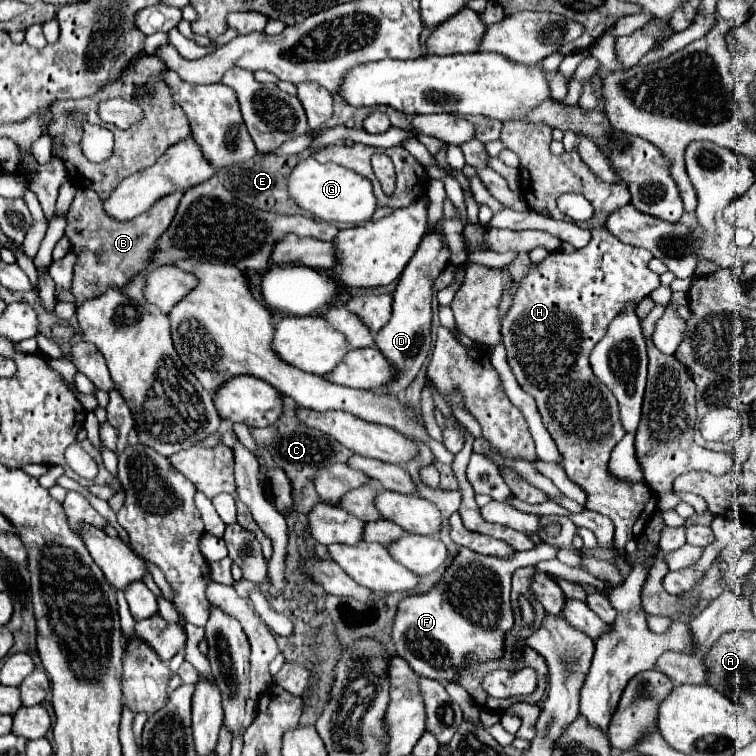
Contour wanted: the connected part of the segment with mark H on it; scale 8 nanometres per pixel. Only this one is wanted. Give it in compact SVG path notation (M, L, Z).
M592 228L592 240L588 246L572 254L566 254L562 250L550 252L548 258L542 260L522 280L510 306L510 312L502 320L502 338L508 352L508 364L522 390L534 396L544 426L558 444L558 450L562 452L564 470L568 478L586 492L586 508L606 514L614 522L614 548L596 546L592 550L584 548L582 552L596 560L606 560L614 564L624 577L630 573L629 565L620 559L620 555L625 553L626 544L630 540L636 540L644 532L650 514L654 514L656 510L656 494L644 484L644 480L620 480L608 468L610 452L624 438L626 432L618 416L618 402L614 400L614 394L590 370L588 356L592 348L600 342L600 338L606 334L606 328L610 326L614 316L622 314L630 302L642 300L660 286L660 276L654 276L646 266L652 258L653 255L648 250L624 244L608 230Z

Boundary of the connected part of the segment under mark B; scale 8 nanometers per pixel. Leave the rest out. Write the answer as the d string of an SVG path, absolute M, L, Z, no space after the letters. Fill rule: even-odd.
M78 190L70 210L68 210L68 228L66 236L70 238L72 250L78 252L78 262L74 266L72 292L76 304L82 304L88 298L102 294L108 286L124 286L134 274L138 274L150 260L156 238L170 226L176 206L182 198L182 192L174 192L160 202L156 202L148 212L128 220L118 222L110 220L102 208L102 200L94 190Z

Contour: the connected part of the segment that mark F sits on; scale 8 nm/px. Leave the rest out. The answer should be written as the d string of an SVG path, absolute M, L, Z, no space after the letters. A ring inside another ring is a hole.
M540 542L532 550L516 552L510 560L504 560L504 558L480 556L468 548L460 548L460 554L446 568L444 578L428 594L410 596L400 602L398 614L394 620L394 630L392 630L396 654L402 656L418 676L430 676L432 680L438 680L442 684L460 682L460 670L464 668L464 664L492 662L502 658L504 636L514 626L514 612L510 604L510 578L514 570L520 566L534 566L538 562L552 560L556 558L558 552L560 552L560 546L550 546L546 542Z

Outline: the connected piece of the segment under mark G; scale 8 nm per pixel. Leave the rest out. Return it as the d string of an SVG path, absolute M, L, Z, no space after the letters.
M312 156L300 162L288 176L290 198L312 216L324 222L348 222L362 224L368 222L376 210L376 196L372 192L370 180L342 168L338 164L320 164Z

